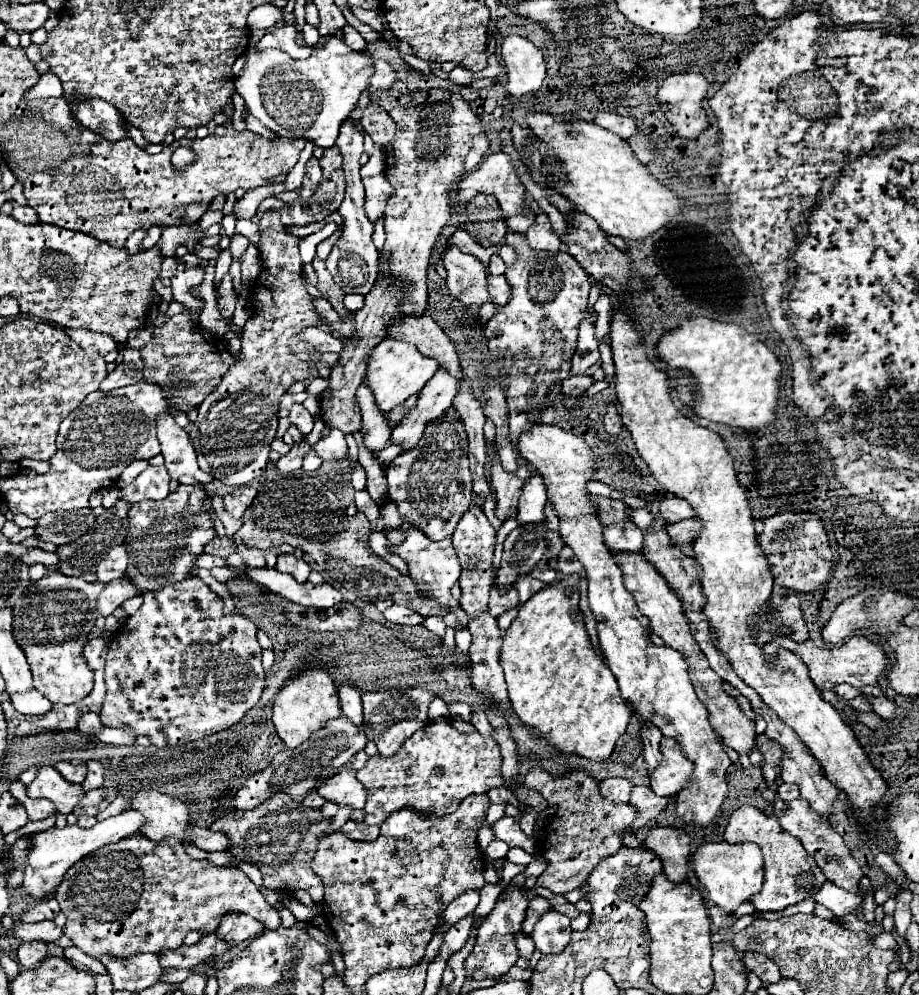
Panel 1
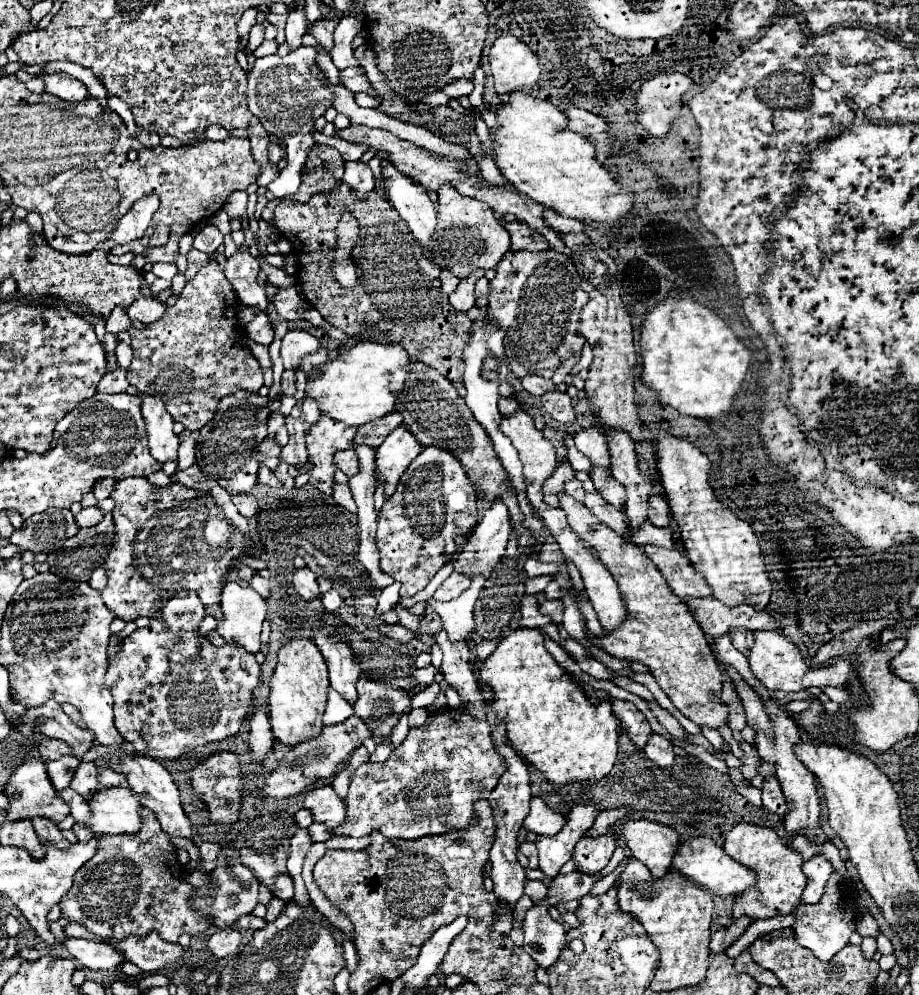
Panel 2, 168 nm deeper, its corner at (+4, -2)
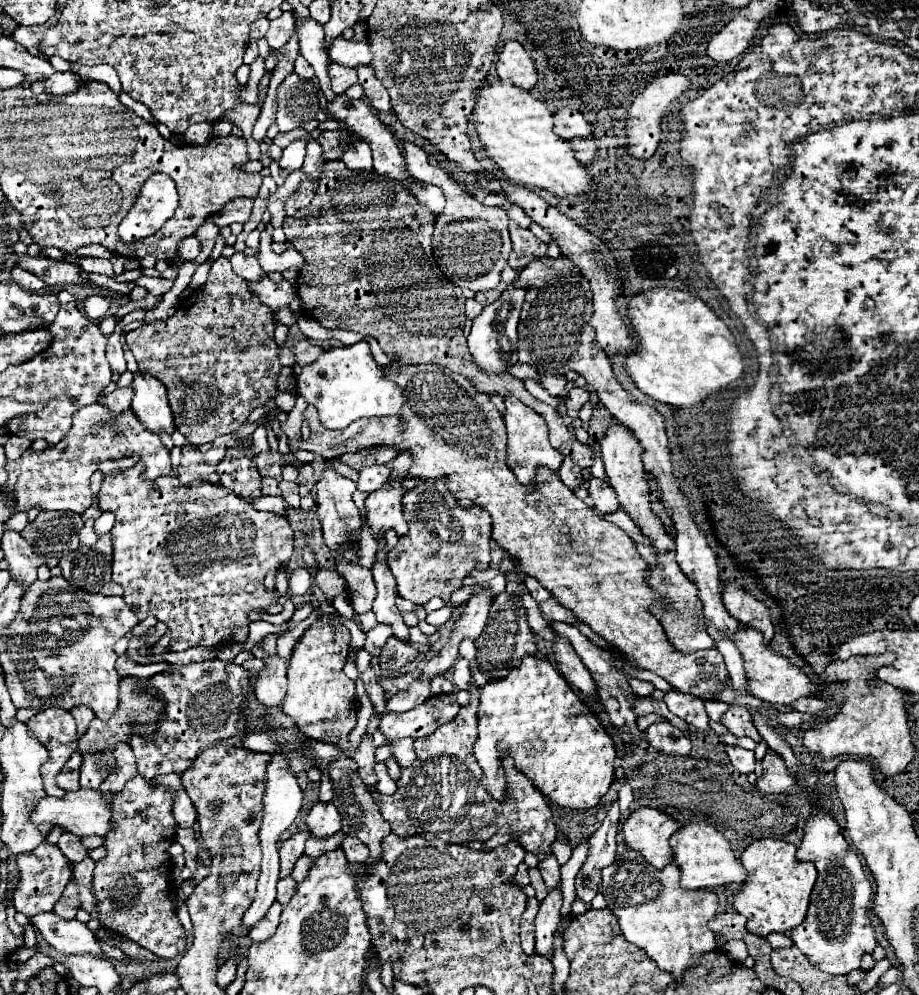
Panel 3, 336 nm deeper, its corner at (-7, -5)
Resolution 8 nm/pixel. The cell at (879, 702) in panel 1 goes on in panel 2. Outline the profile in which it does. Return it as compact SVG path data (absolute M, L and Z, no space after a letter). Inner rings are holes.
M824 688L822 692L836 704L848 704L848 700L852 698L846 688Z

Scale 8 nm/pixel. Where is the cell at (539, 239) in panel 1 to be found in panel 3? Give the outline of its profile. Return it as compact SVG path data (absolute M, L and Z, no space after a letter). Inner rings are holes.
M509 221L509 233L513 241L513 255L509 257L509 265L513 269L521 271L531 261L547 255L547 245L539 237L535 237L529 229L523 229L515 221Z

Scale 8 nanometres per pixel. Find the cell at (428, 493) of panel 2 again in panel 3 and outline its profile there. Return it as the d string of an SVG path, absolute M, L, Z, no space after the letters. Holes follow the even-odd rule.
M419 479L417 485L411 487L411 489L403 495L403 515L405 515L405 521L407 521L407 525L409 525L409 531L407 531L407 535L399 537L399 543L389 551L389 567L391 567L391 573L393 573L395 581L397 581L399 595L401 595L403 599L407 599L407 601L413 601L415 605L425 605L431 597L441 597L441 599L447 603L449 597L451 597L451 593L453 593L457 587L461 587L461 579L463 579L465 575L471 575L473 571L485 571L485 569L489 567L489 561L491 561L491 557L489 557L491 515L489 515L483 507L477 507L477 505L471 505L471 507L459 507L457 497L447 489L447 483L445 483L445 481L447 481L447 479L435 479L433 483L427 483L427 481L421 481L421 479Z

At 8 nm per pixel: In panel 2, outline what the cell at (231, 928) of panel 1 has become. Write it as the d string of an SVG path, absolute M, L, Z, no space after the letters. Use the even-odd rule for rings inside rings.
M224 928L224 930L216 930L208 938L208 948L216 960L222 960L222 958L234 956L240 948L240 942L242 942L242 936L236 928Z

